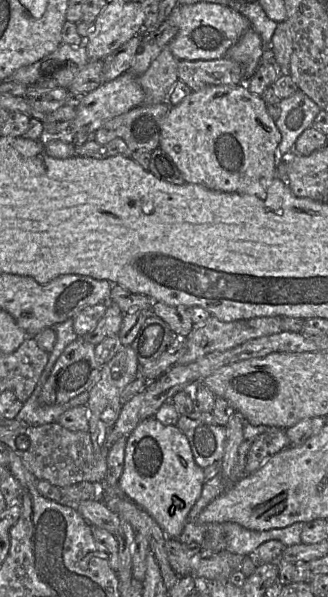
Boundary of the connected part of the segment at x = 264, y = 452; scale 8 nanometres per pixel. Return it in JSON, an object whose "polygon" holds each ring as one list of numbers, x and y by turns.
{"polygon":[[270,427,268,431,257,436,246,457,244,475,254,473,271,456,289,447,289,439,285,430]]}

